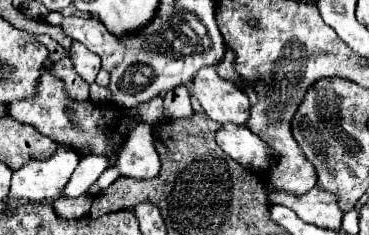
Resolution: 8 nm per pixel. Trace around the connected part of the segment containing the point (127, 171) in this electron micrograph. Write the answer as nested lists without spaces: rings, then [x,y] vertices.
[[[141,122],[135,130],[129,132],[127,142],[119,152],[117,164],[107,168],[99,176],[91,192],[97,192],[98,189],[105,190],[121,176],[137,179],[155,178],[159,176],[159,168],[161,168],[161,160],[159,154],[155,152],[155,138],[151,124]]]

